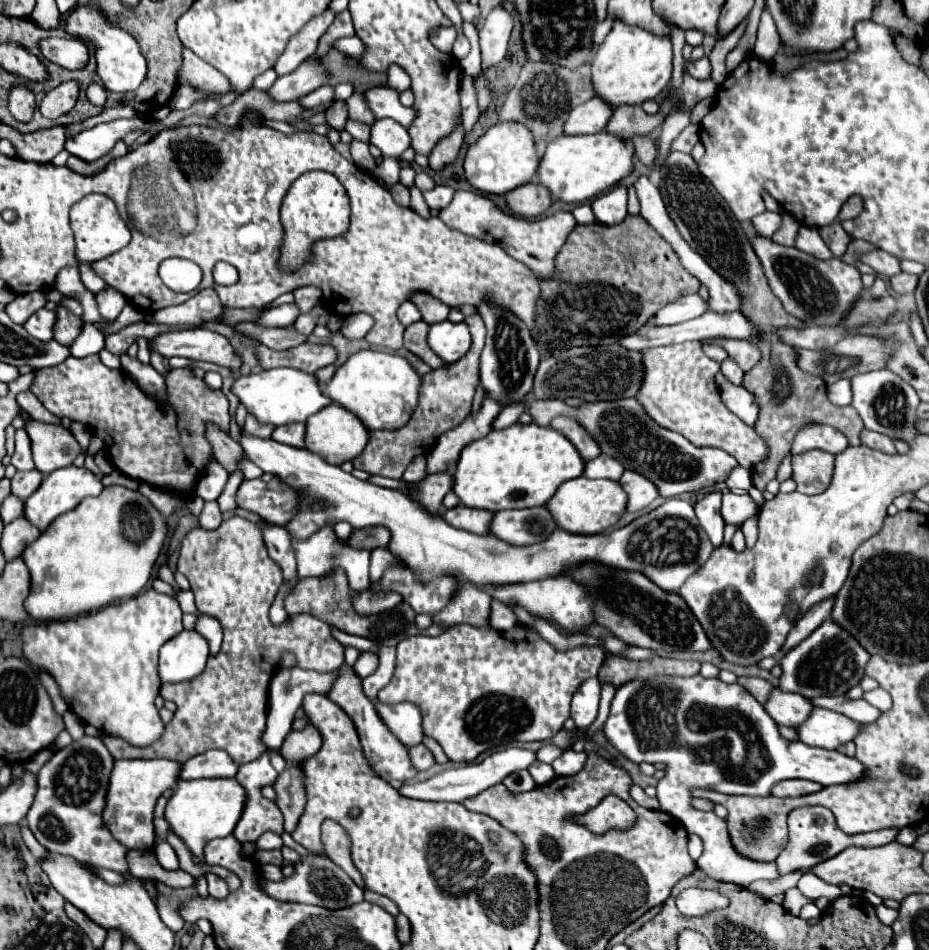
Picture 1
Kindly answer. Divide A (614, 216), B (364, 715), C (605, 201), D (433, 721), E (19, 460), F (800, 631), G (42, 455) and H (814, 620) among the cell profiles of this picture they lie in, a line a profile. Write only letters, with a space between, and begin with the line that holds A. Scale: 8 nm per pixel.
A C
B
D
E
F H
G

